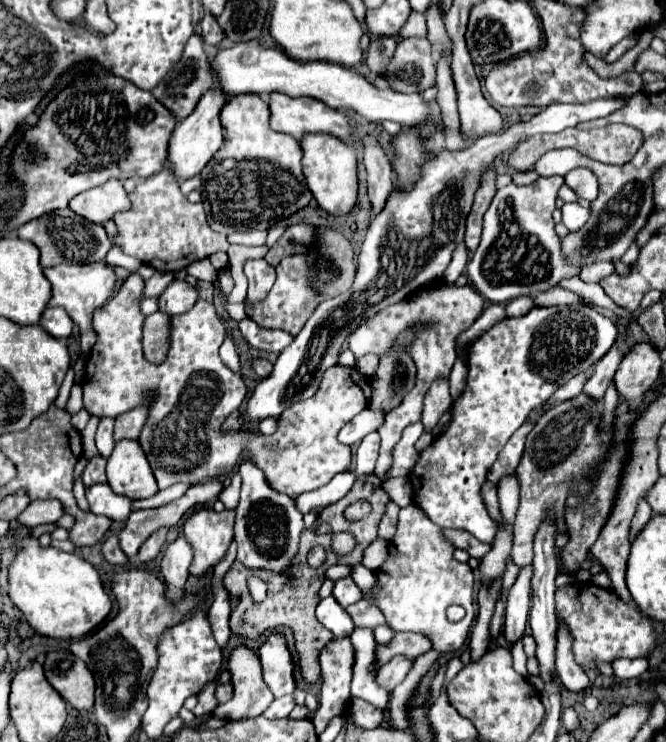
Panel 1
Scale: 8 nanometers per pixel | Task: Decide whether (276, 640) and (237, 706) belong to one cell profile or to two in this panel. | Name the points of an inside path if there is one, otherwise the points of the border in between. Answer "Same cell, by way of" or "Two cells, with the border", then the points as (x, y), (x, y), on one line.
Two cells, with the border (259, 653), (263, 669), (263, 678), (265, 679), (265, 682), (268, 684), (268, 687), (270, 687), (271, 692), (275, 695), (275, 698)

